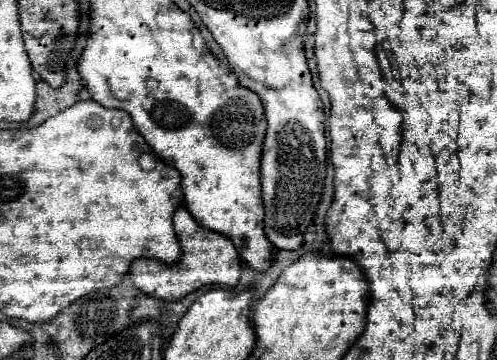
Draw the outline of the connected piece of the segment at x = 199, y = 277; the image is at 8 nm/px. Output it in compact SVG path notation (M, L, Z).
M183 206L175 212L173 224L175 224L175 232L179 236L179 244L183 252L177 264L167 266L159 260L149 260L149 258L139 258L131 264L129 278L143 294L161 298L161 300L181 300L183 296L199 290L201 286L213 286L213 284L215 286L237 286L239 284L241 258L233 242L227 236L199 226Z

